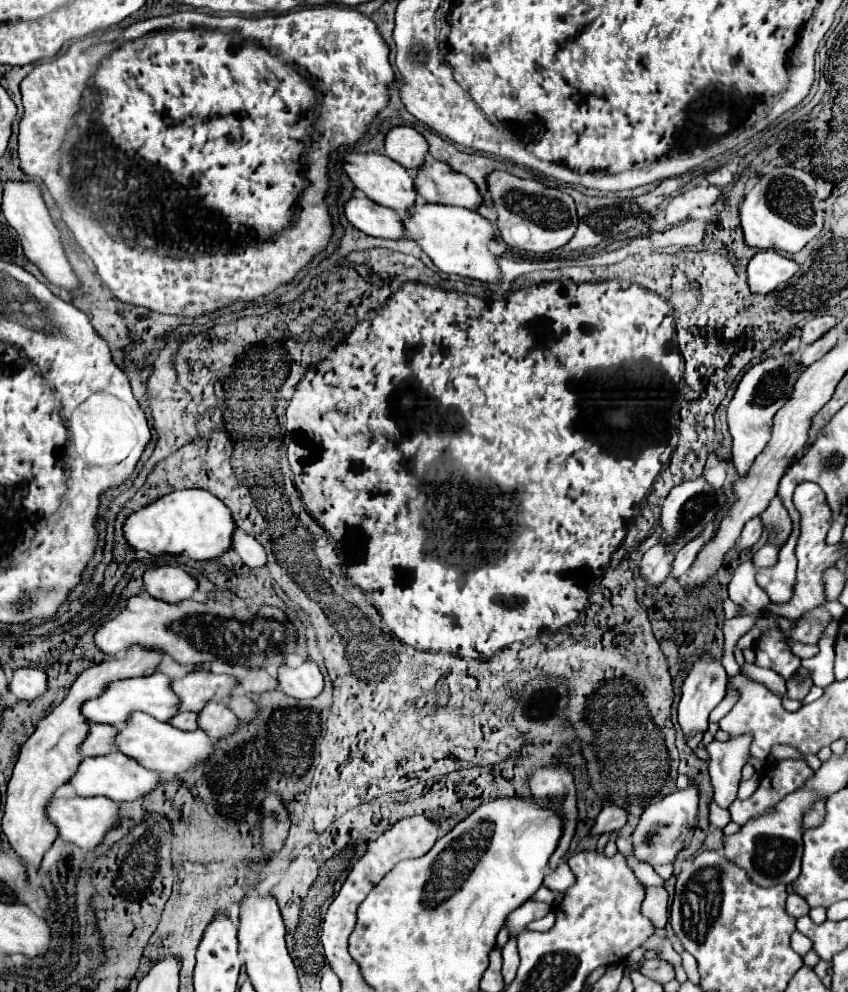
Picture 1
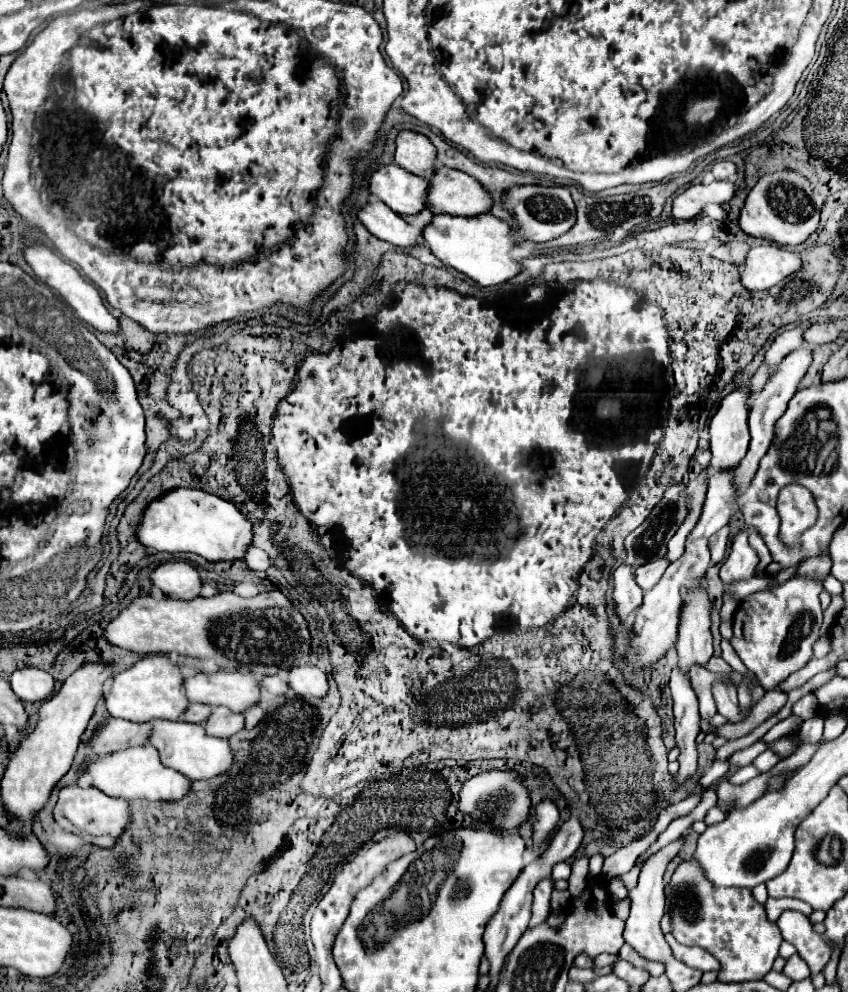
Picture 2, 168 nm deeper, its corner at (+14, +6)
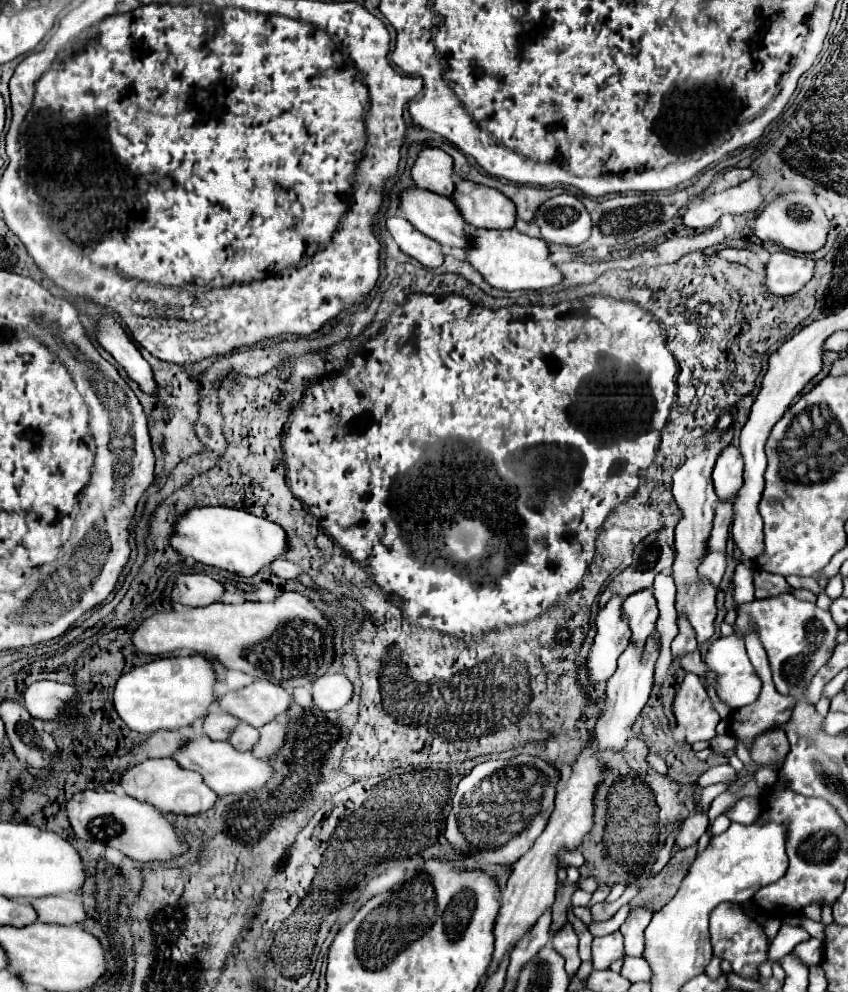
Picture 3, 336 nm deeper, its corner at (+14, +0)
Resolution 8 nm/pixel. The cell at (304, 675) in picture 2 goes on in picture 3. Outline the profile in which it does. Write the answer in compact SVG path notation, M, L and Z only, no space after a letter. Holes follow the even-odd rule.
M334 674L334 678L330 680L330 676L320 676L312 682L312 698L316 704L320 704L320 710L340 710L352 694L352 684L344 674Z

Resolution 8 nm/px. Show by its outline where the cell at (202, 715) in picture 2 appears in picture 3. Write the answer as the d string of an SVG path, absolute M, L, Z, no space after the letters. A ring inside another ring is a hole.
M208 712L208 716L202 720L202 730L212 740L228 740L230 732L236 728L238 720L230 714L222 712Z

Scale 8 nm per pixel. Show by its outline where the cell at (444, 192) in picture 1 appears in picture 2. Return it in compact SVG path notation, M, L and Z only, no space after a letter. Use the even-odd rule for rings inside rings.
M444 166L430 178L426 208L434 214L480 216L490 212L492 204L492 194L476 178L460 170Z

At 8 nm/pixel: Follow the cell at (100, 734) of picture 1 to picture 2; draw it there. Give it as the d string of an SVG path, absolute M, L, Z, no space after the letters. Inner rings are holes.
M112 718L102 730L96 732L96 736L90 742L90 748L94 754L104 756L130 746L142 746L148 742L150 732L152 732L152 722L136 724L136 722Z

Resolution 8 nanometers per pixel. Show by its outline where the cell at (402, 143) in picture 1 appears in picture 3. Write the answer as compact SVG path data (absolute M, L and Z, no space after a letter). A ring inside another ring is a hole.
M424 148L412 166L412 180L418 188L450 196L454 190L452 182L452 158L440 148Z

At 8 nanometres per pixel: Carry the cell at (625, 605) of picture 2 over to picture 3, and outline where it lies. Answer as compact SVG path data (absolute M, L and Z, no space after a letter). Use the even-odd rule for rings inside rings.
M612 598L596 618L598 634L588 660L592 682L606 682L614 674L618 656L624 652L632 636L628 630L628 618L622 616L622 602L622 598Z

